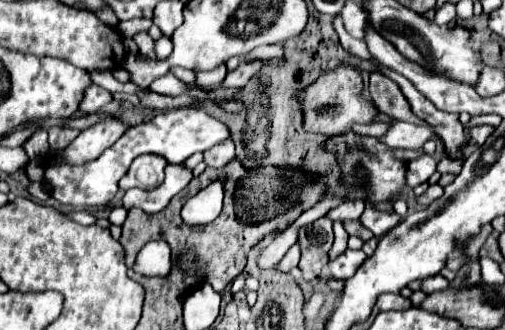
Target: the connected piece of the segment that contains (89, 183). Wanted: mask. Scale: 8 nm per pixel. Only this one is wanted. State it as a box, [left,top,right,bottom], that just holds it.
[41,106,231,208]

